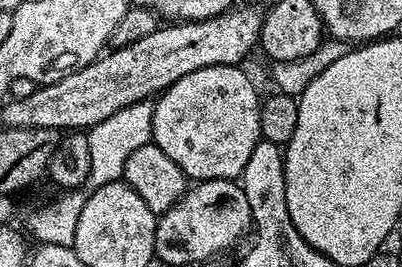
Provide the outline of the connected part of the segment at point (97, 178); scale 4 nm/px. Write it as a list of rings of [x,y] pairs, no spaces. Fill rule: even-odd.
[[[147,100],[137,102],[128,108],[120,108],[108,120],[100,120],[100,124],[90,127],[88,131],[88,148],[91,149],[91,171],[85,184],[75,191],[69,191],[61,195],[60,199],[46,204],[30,213],[26,226],[32,237],[41,245],[56,244],[58,247],[73,247],[76,236],[77,221],[80,220],[80,213],[83,212],[87,198],[96,192],[104,184],[116,182],[122,178],[124,164],[136,148],[151,141],[152,135],[150,125],[154,115],[154,102]]]

